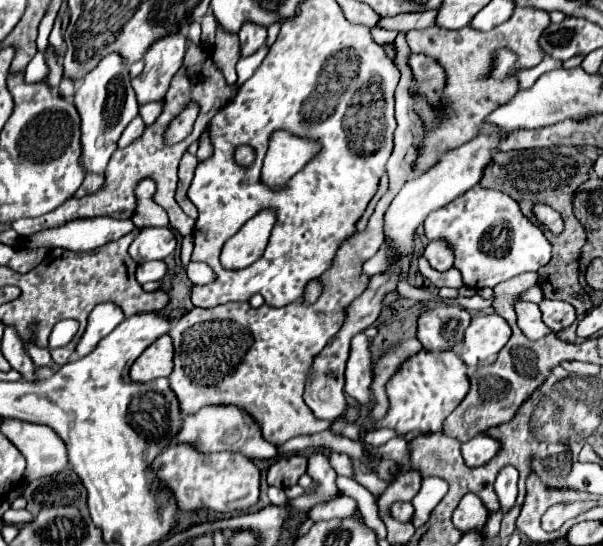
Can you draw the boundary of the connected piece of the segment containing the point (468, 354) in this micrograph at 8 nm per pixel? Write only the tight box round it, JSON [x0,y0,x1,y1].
[454,314,512,368]

